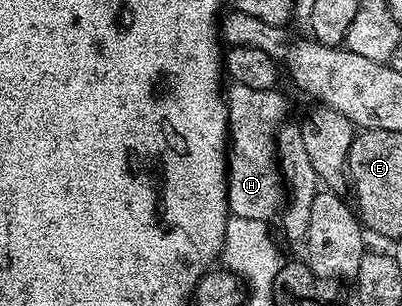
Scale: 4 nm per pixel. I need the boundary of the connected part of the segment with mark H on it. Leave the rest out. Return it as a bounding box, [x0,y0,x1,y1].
[225,84,287,223]

